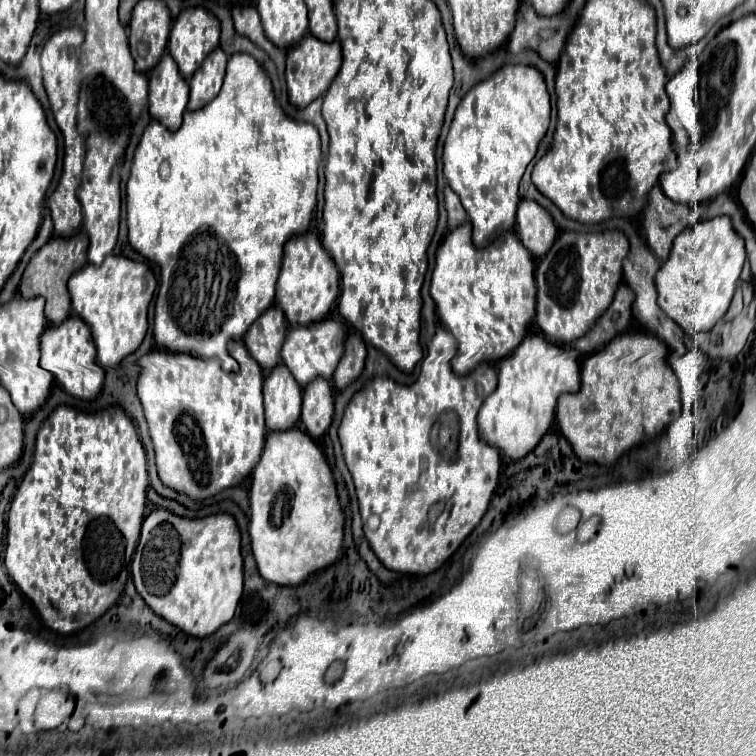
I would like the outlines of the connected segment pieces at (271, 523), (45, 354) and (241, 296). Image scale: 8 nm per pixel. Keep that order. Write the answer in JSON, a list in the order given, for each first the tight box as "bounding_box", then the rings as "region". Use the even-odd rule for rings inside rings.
[{"bounding_box":[250,428,344,586],"region":[[[300,428],[290,430],[272,430],[266,434],[266,444],[260,456],[258,466],[252,474],[250,488],[250,540],[252,552],[258,564],[260,574],[274,584],[280,586],[298,586],[308,574],[334,564],[342,554],[342,528],[344,516],[336,494],[336,484],[332,478],[332,470],[326,464],[324,454],[316,446],[316,442],[302,432]]]},{"bounding_box":[40,314,104,400],"region":[[[70,314],[62,324],[50,324],[44,330],[40,336],[40,364],[56,376],[60,386],[70,396],[90,400],[102,390],[104,368],[96,362],[96,346],[92,342],[88,324],[76,314]]]},{"bounding_box":[126,54,322,372],"region":[[[232,54],[228,58],[224,86],[220,94],[198,110],[186,110],[182,126],[178,130],[168,130],[158,120],[152,120],[148,124],[134,154],[134,162],[126,186],[126,204],[128,204],[128,230],[130,230],[132,248],[140,252],[144,258],[148,258],[150,262],[160,264],[160,288],[154,306],[154,340],[158,342],[158,346],[164,346],[172,352],[186,352],[186,354],[196,354],[196,356],[216,360],[222,366],[222,370],[228,372],[238,370],[236,360],[230,358],[226,352],[226,342],[232,336],[242,338],[248,326],[274,302],[276,278],[282,262],[282,246],[292,234],[308,230],[312,210],[316,206],[320,160],[322,160],[322,148],[320,148],[318,130],[308,122],[292,120],[280,108],[280,104],[274,98],[274,90],[268,74],[250,54]]]}]

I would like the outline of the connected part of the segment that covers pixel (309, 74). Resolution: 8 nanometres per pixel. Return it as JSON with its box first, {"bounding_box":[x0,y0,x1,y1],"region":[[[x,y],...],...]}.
{"bounding_box":[286,34,342,108],"region":[[[306,34],[298,44],[288,48],[286,52],[286,84],[290,102],[302,108],[308,106],[312,100],[316,100],[318,96],[322,96],[332,84],[340,66],[342,66],[342,50],[338,40],[324,42],[314,38],[312,34]]]}

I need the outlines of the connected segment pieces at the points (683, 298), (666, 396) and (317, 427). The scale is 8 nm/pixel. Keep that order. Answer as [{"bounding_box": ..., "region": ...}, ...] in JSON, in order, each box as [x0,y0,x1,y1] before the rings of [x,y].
[{"bounding_box":[656,216,744,336],"region":[[[716,216],[686,228],[678,234],[668,260],[656,274],[660,308],[692,336],[710,330],[728,310],[744,260],[744,240],[728,216]]]},{"bounding_box":[556,332,680,464],"region":[[[624,332],[608,342],[602,350],[584,358],[580,372],[580,390],[558,398],[556,420],[562,434],[572,444],[576,456],[584,462],[614,464],[620,454],[632,446],[650,440],[656,432],[668,426],[680,414],[680,386],[674,370],[668,366],[668,346],[652,334]]]},{"bounding_box":[302,378,334,438],"region":[[[314,378],[304,388],[302,400],[302,426],[312,438],[320,438],[326,434],[328,426],[332,424],[334,414],[334,400],[332,400],[332,386],[324,378]]]}]

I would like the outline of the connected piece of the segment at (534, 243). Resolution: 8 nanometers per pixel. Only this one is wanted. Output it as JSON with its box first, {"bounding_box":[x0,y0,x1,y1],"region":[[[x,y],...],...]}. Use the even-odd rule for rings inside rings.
{"bounding_box":[516,200,558,258],"region":[[[522,200],[516,212],[516,234],[530,254],[540,258],[550,250],[558,228],[546,208],[534,200]]]}

